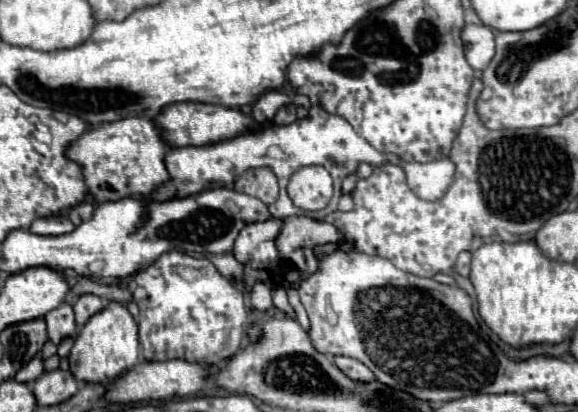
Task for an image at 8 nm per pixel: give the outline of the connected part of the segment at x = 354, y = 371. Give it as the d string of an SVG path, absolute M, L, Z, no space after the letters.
M335 356L333 358L335 360L335 366L345 374L345 376L349 376L351 380L355 380L355 382L373 382L375 380L375 374L363 364L363 362L359 362L359 360L355 360L355 358L347 358L347 356Z

